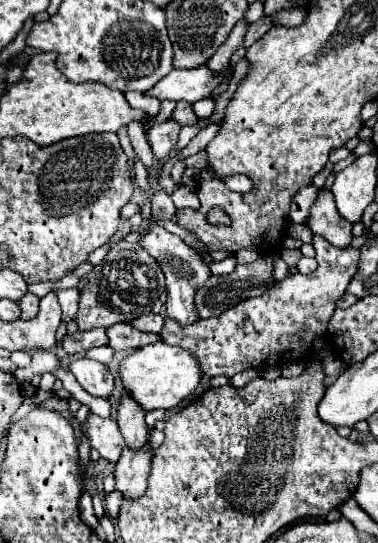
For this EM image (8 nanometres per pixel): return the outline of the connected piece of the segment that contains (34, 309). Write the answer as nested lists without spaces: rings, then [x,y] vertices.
[[[26,293],[26,295],[18,301],[18,305],[20,305],[20,309],[22,309],[22,319],[34,319],[34,317],[38,315],[38,303],[40,303],[40,299],[38,299],[36,295]]]

